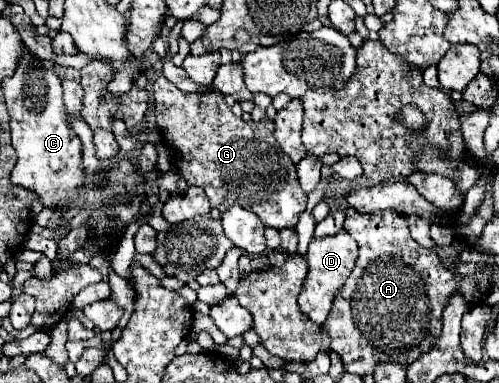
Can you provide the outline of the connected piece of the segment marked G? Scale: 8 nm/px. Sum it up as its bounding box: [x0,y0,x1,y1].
[152,77,306,229]

